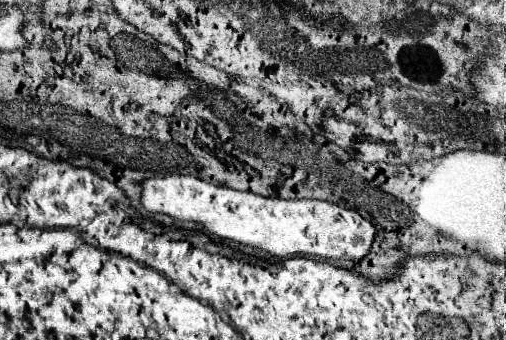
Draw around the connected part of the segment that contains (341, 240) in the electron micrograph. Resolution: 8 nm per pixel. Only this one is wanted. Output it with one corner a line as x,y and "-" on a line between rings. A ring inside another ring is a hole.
175,173
143,181
141,203
151,213
167,213
173,219
201,223
221,239
259,247
277,257
307,255
333,261
359,261
369,253
375,239
375,227
353,209
317,199
269,199

